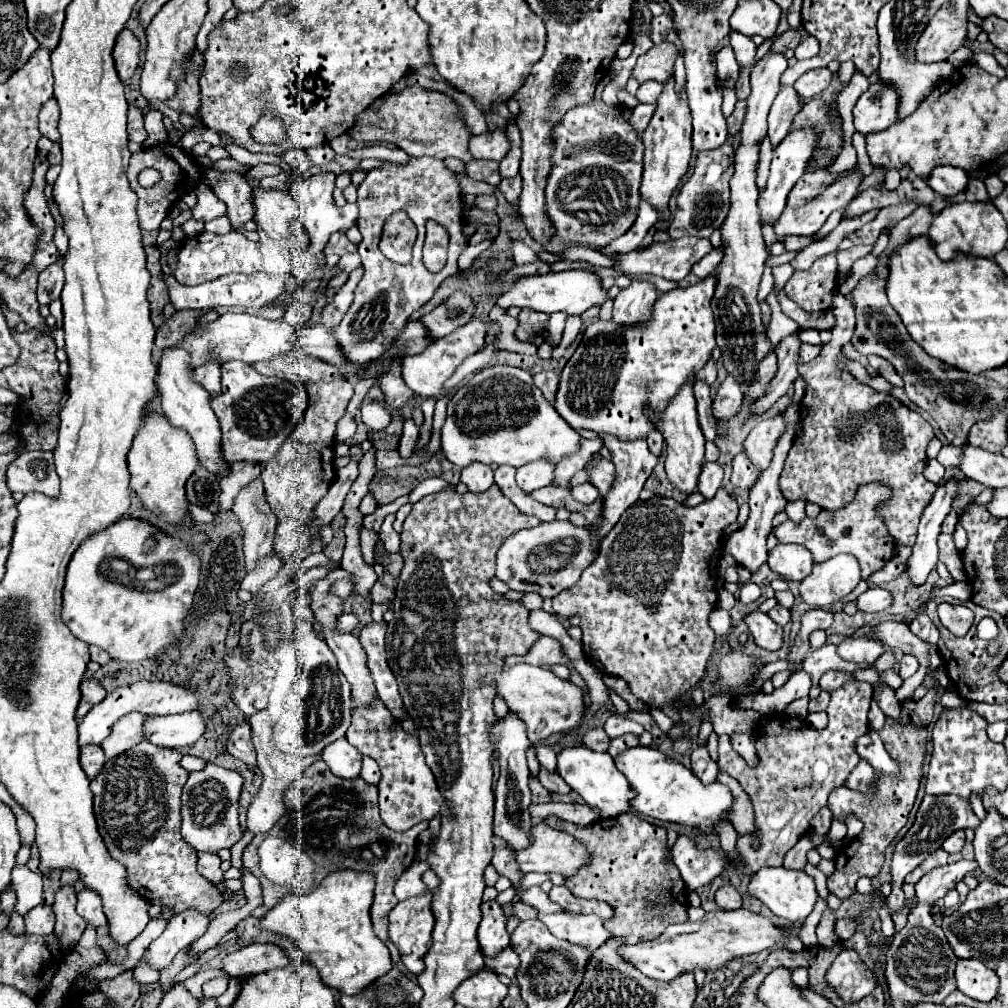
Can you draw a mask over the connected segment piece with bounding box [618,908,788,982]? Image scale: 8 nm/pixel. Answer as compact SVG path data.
M710 910L704 914L698 922L686 924L672 924L664 930L662 936L650 942L640 942L634 946L620 946L618 956L626 962L630 962L636 970L640 970L644 976L660 982L670 982L686 972L702 970L702 972L714 972L718 968L724 968L730 960L756 954L760 950L772 948L776 942L786 940L788 930L774 926L768 918L754 914L750 910Z

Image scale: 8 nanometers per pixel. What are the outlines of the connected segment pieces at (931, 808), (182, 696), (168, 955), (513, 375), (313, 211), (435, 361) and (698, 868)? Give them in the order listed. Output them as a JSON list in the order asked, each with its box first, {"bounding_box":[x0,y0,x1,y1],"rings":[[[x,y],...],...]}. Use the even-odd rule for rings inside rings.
[{"bounding_box":[886,794,980,914],"rings":[[[926,794],[918,814],[916,814],[916,822],[912,824],[910,832],[898,842],[896,850],[894,850],[894,858],[892,858],[892,894],[886,898],[886,910],[888,914],[896,914],[904,908],[904,892],[902,892],[902,884],[904,884],[904,876],[908,872],[912,872],[928,854],[936,852],[942,842],[956,830],[966,830],[966,828],[976,828],[976,824],[980,824],[980,820],[976,818],[976,814],[970,808],[970,802],[966,798],[960,796],[952,796],[952,794],[940,794],[940,796],[930,796]]]},{"bounding_box":[78,682,198,746],"rings":[[[136,682],[132,686],[122,686],[108,694],[100,704],[96,704],[80,722],[78,722],[78,744],[88,746],[88,744],[100,744],[104,736],[108,736],[112,724],[120,720],[122,716],[130,712],[140,712],[140,714],[150,714],[150,716],[166,716],[166,714],[180,714],[186,710],[194,710],[198,706],[198,694],[192,692],[190,688],[182,688],[176,684],[168,682]]]},{"bounding_box":[142,912,208,970],"rings":[[[182,912],[174,916],[162,936],[158,936],[144,952],[142,962],[146,962],[154,970],[164,970],[172,958],[198,940],[208,930],[208,916],[200,916],[198,912]]]},{"bounding_box":[440,366,580,468],"rings":[[[486,366],[484,370],[476,372],[450,400],[446,422],[440,430],[442,438],[442,450],[446,460],[452,464],[466,468],[472,462],[480,464],[508,464],[508,466],[524,466],[534,460],[540,460],[542,456],[548,456],[554,464],[560,462],[566,454],[576,452],[576,444],[580,442],[580,434],[574,428],[568,428],[564,420],[560,420],[560,414],[554,406],[546,402],[542,392],[536,388],[532,376],[526,370],[514,368],[514,366]]]},{"bounding_box":[290,174,354,274],"rings":[[[318,174],[318,176],[312,176],[312,178],[302,180],[298,184],[292,184],[292,188],[290,188],[290,196],[304,206],[304,216],[300,218],[300,226],[308,234],[308,248],[300,250],[300,268],[306,274],[310,274],[314,270],[322,270],[326,266],[324,248],[328,244],[330,234],[338,232],[338,230],[344,230],[344,226],[354,226],[354,220],[342,218],[340,208],[334,206],[334,200],[332,200],[334,178],[336,178],[334,174]]]},{"bounding_box":[402,320,484,398],"rings":[[[472,320],[464,324],[462,328],[456,328],[452,334],[438,338],[424,352],[414,354],[414,356],[404,356],[402,358],[402,378],[412,392],[424,398],[440,398],[444,396],[444,382],[454,374],[454,370],[464,362],[464,358],[478,352],[482,346],[484,346],[484,322]]]},{"bounding_box":[672,836,728,890],"rings":[[[678,836],[672,854],[674,854],[674,864],[678,866],[688,890],[696,890],[708,884],[728,864],[728,858],[720,858],[716,850],[712,848],[698,850],[690,840],[686,840],[686,836]]]}]

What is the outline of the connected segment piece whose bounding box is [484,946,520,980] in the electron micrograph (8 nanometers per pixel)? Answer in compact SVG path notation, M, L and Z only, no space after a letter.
M504 948L500 950L494 958L484 958L484 966L494 970L496 974L504 974L510 980L516 980L516 968L518 968L518 956L516 952L512 952L512 948Z

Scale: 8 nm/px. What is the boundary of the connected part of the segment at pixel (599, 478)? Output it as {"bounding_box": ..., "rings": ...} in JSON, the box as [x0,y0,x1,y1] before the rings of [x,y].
{"bounding_box":[588,454,614,494],"rings":[[[598,454],[598,458],[590,458],[588,466],[588,482],[592,486],[598,488],[600,494],[608,492],[608,488],[612,488],[612,480],[614,480],[614,464],[610,460],[606,460],[604,456]]]}

